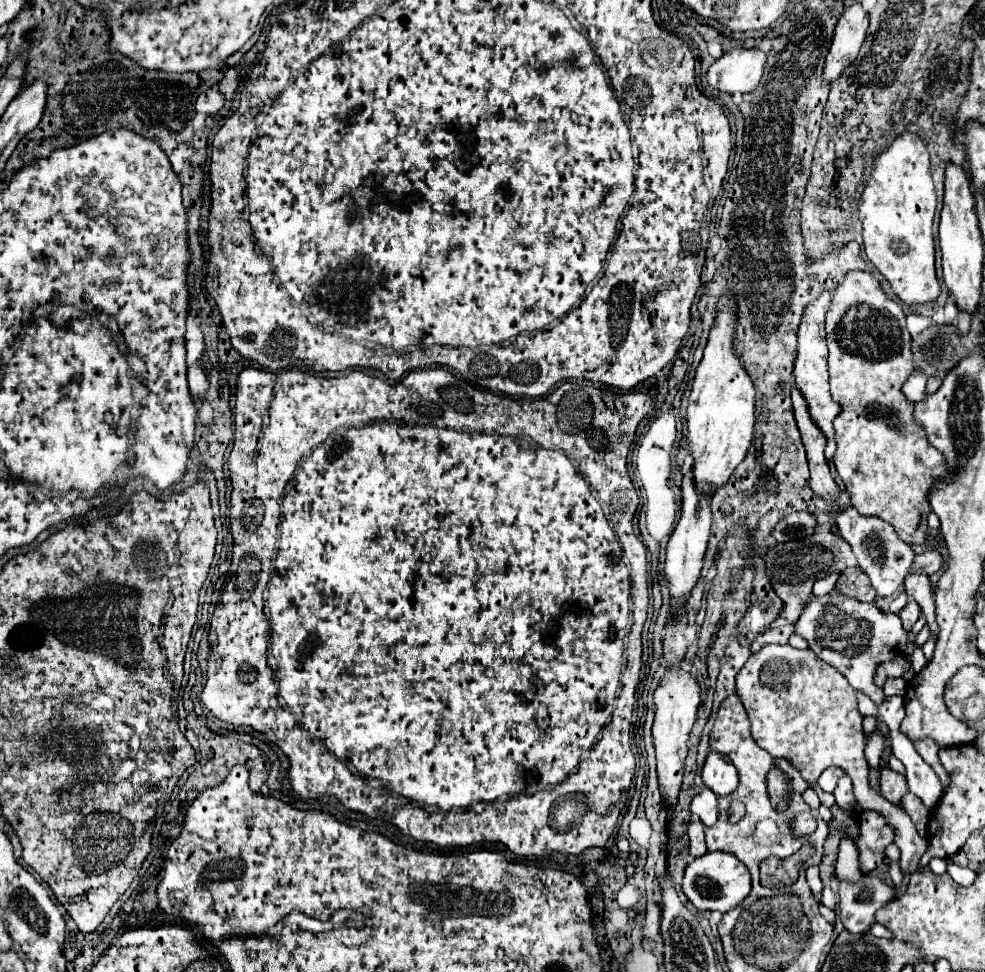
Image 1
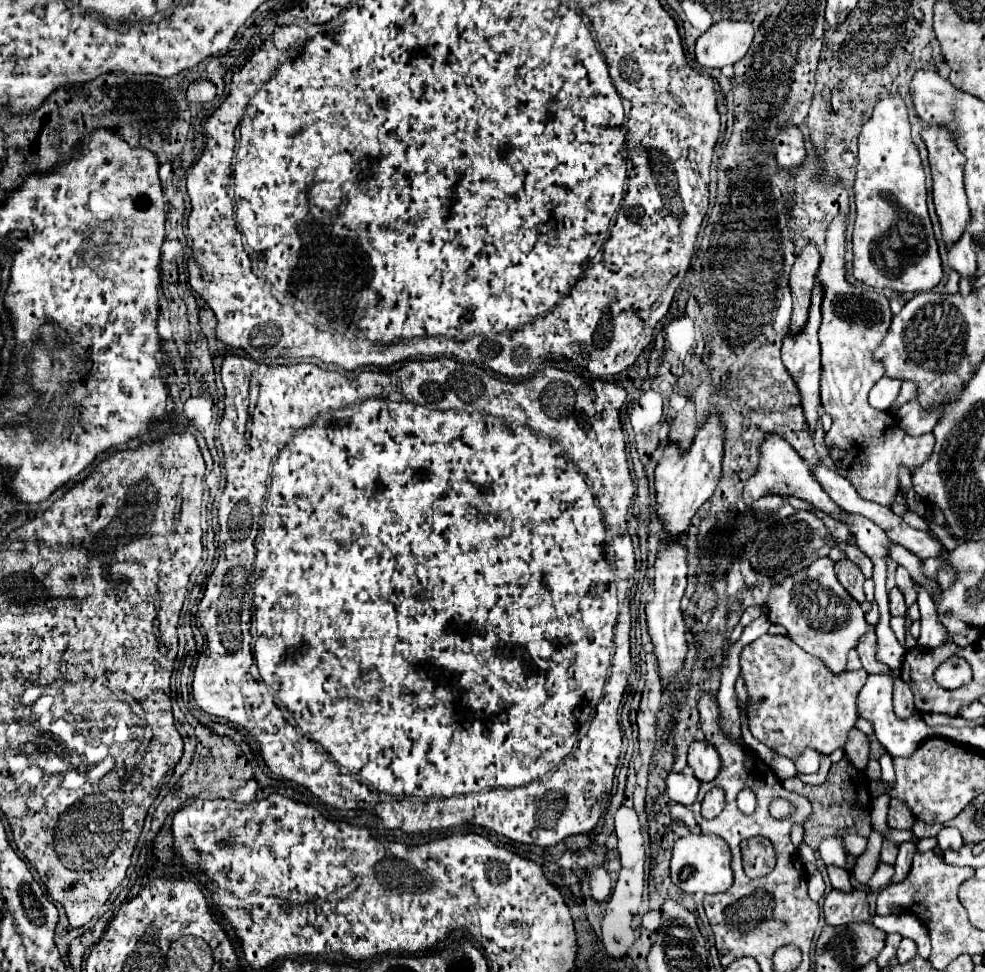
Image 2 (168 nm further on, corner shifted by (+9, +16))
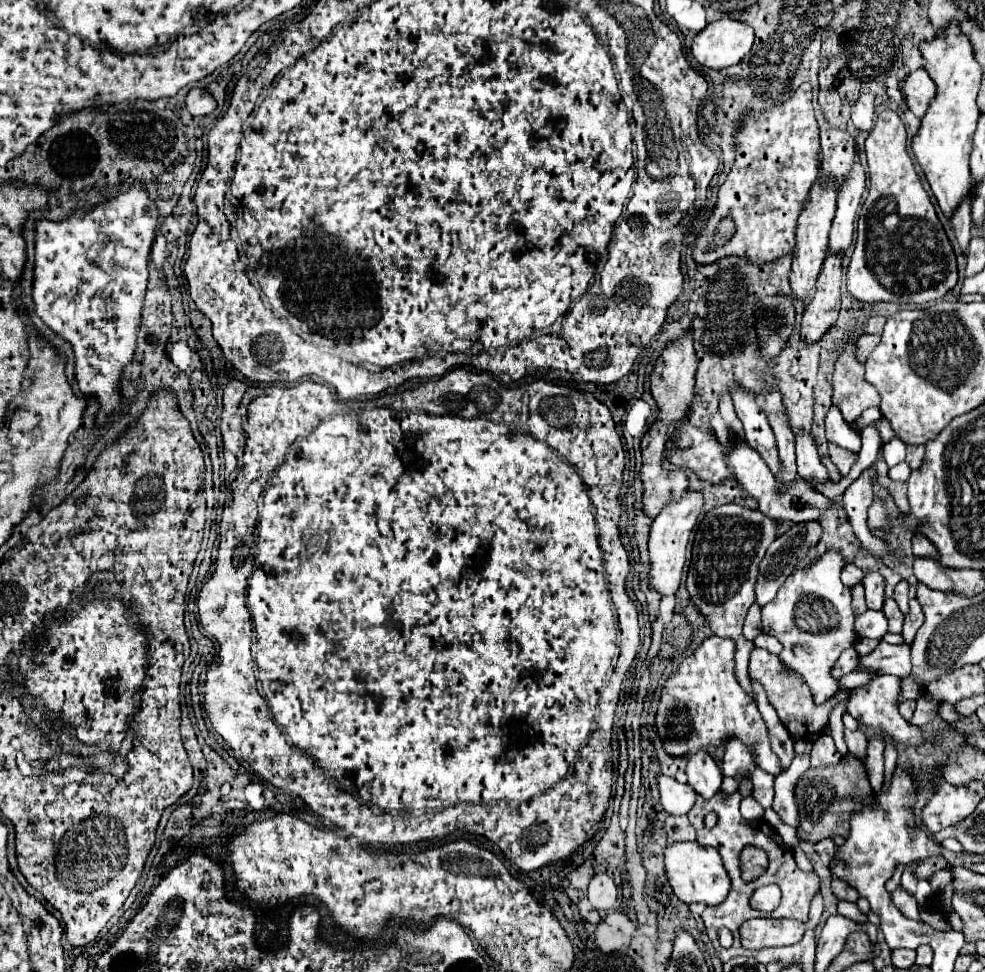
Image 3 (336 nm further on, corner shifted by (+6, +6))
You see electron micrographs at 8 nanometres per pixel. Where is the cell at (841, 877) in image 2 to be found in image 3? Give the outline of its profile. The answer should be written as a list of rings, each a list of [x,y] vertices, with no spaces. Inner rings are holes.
[[[839,902],[839,914],[845,916],[845,918],[849,918],[849,920],[853,920],[853,922],[857,922],[857,924],[869,922],[867,916],[859,912],[857,904],[851,904],[851,902]]]

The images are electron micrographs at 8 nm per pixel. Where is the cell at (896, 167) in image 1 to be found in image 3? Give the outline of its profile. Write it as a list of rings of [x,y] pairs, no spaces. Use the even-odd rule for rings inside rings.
[[[883,110],[877,116],[875,128],[865,140],[865,154],[869,164],[869,196],[861,208],[857,244],[847,266],[847,290],[863,302],[925,304],[943,298],[951,288],[955,288],[959,280],[957,260],[951,242],[943,230],[943,224],[937,218],[935,206],[927,196],[925,188],[921,186],[915,166],[907,154],[907,134],[897,112]]]

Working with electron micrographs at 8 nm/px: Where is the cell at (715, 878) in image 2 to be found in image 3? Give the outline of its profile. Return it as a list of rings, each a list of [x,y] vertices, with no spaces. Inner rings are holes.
[[[673,842],[665,848],[665,874],[673,888],[673,894],[685,902],[703,902],[703,904],[719,904],[727,898],[731,884],[727,878],[727,870],[723,868],[723,862],[719,858],[719,852],[715,848],[699,846],[697,842]]]

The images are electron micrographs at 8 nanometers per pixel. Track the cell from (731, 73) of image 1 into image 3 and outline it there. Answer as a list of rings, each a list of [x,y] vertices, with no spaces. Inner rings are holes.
[[[721,18],[717,22],[707,24],[691,44],[691,54],[695,60],[707,68],[723,70],[729,68],[745,54],[749,54],[753,46],[753,28],[745,22]]]

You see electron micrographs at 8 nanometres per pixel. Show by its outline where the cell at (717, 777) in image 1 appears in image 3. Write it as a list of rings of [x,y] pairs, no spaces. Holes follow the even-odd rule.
[[[705,752],[691,754],[687,764],[687,784],[703,798],[713,798],[713,794],[719,792],[723,774],[717,762]]]

